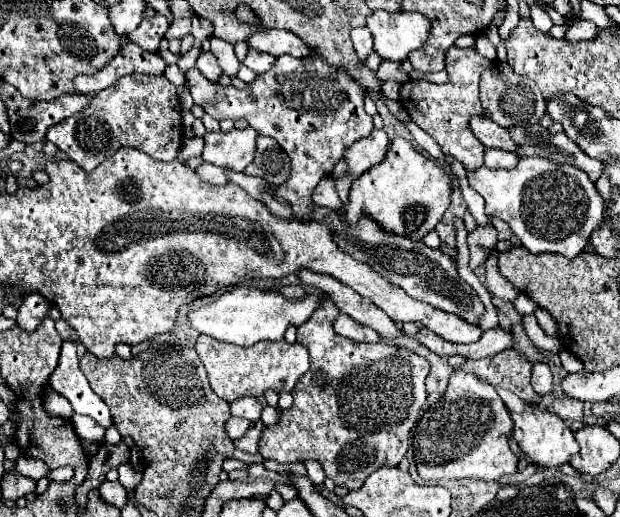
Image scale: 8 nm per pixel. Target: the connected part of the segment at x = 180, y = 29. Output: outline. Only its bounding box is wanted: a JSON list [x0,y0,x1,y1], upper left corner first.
[166,19,190,39]

